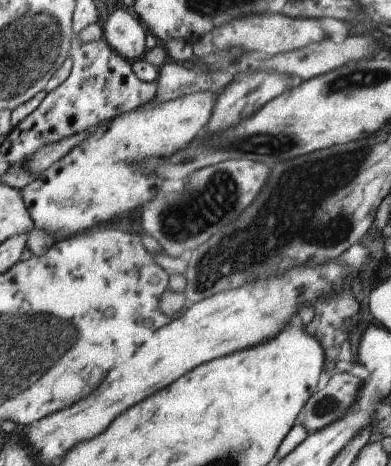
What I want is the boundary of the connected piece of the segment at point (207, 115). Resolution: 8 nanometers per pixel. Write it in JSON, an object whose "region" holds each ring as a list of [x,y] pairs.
{"region":[[[194,92],[170,101],[145,104],[128,114],[119,115],[105,122],[85,139],[83,144],[76,146],[59,162],[49,167],[35,182],[27,185],[22,191],[25,202],[33,214],[35,229],[51,232],[56,241],[82,234],[94,228],[98,223],[108,223],[114,217],[124,215],[126,211],[134,211],[138,207],[149,204],[162,187],[162,179],[156,169],[163,160],[170,160],[174,154],[190,146],[208,127],[217,105],[218,94],[213,92]]]}

